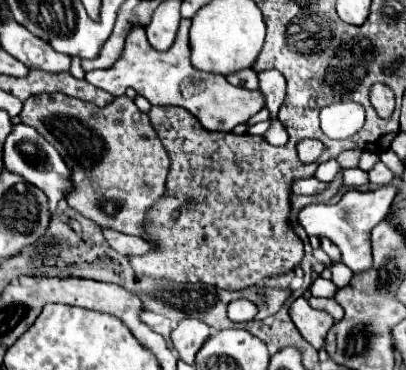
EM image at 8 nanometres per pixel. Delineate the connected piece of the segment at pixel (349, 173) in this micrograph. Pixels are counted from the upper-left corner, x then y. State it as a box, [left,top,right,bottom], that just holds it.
[344,167,366,187]

